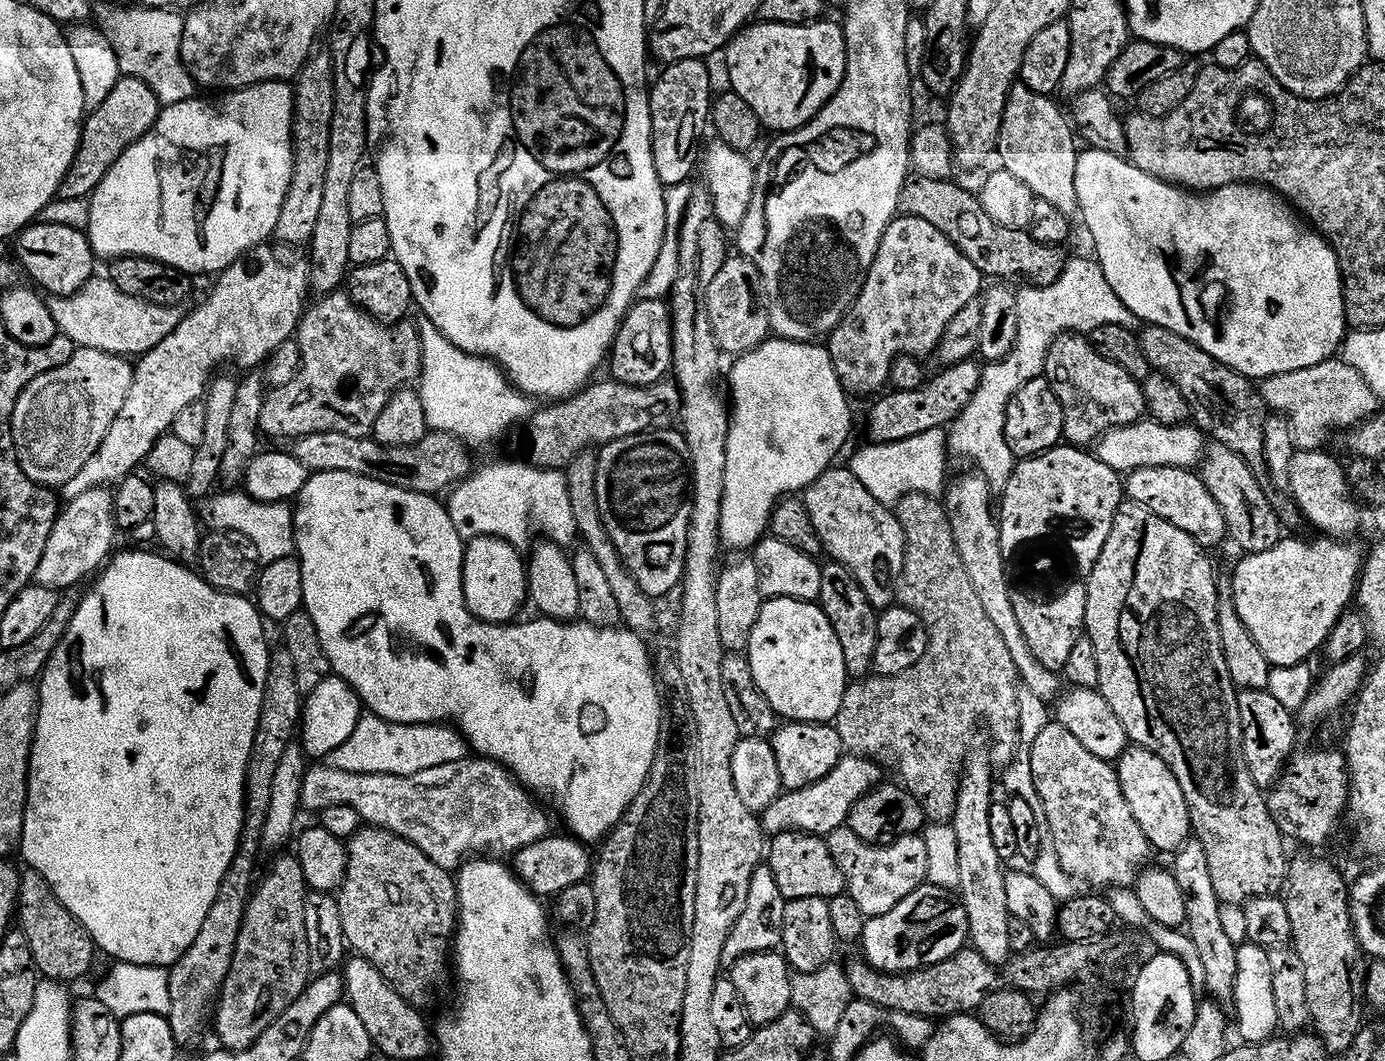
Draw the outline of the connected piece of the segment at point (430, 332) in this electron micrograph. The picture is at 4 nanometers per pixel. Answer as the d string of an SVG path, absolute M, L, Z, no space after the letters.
M421 323L419 330L424 358L418 391L429 429L468 444L499 441L511 420L528 412L529 397L517 390L493 361L459 352L432 324Z

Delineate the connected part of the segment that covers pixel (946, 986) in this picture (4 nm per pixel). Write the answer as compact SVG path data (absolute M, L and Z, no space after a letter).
M963 948L958 954L949 956L942 963L921 968L903 976L881 974L870 967L867 962L857 960L846 964L846 971L850 986L859 999L879 1004L884 1009L893 1010L893 1012L917 1014L927 1018L934 1017L934 1014L953 1016L975 1013L979 1011L989 993L997 991L1002 984L999 969L988 963L973 948Z

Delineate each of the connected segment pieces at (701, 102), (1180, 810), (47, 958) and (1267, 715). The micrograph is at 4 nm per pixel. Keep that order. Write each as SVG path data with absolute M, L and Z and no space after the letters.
M700 58L679 60L667 65L660 77L655 77L650 88L648 101L652 115L652 153L659 180L666 188L684 183L695 173L695 158L684 156L680 150L680 135L687 124L696 124L700 116L707 117L714 99L712 92L712 72Z
M1135 746L1129 749L1118 763L1121 790L1124 792L1123 803L1130 806L1138 826L1142 826L1142 834L1146 834L1148 843L1157 853L1176 854L1184 844L1189 843L1193 835L1190 797L1182 794L1178 778L1174 778L1170 766L1166 766L1158 754Z
M28 870L23 873L18 903L18 928L24 932L37 965L53 968L64 976L72 976L88 960L88 952L84 949L85 937L79 923L72 917L67 906L56 897L52 885L41 872Z
M1245 689L1241 693L1239 716L1245 740L1244 764L1248 766L1249 779L1261 790L1271 789L1279 780L1286 759L1297 747L1297 719L1282 702L1274 698L1271 691L1265 689Z

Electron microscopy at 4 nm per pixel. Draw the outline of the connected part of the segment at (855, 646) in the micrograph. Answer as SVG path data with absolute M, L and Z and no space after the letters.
M835 558L829 559L829 561L829 564L825 563L820 570L822 590L818 603L830 618L830 622L834 626L834 634L838 634L838 642L842 646L845 673L849 677L864 676L868 671L870 673L873 671L876 662L878 616L874 611L872 601L864 595L863 588L850 575L847 566Z

